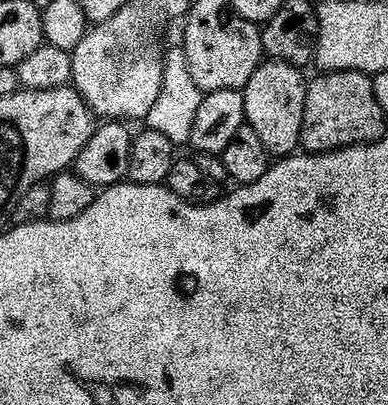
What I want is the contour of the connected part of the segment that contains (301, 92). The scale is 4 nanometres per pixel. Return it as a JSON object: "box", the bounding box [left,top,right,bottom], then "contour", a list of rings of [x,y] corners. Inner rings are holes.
{"box":[246,60,307,155],"contour":[[[263,60],[262,66],[252,75],[246,84],[246,120],[260,135],[264,147],[271,155],[294,155],[299,152],[302,143],[302,124],[306,110],[307,82],[297,68],[283,65],[281,61]]]}

